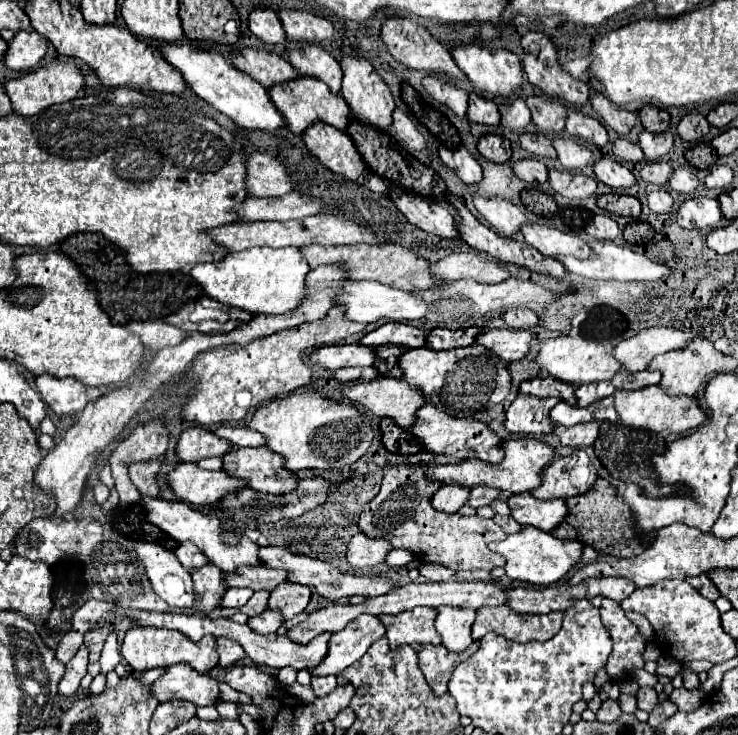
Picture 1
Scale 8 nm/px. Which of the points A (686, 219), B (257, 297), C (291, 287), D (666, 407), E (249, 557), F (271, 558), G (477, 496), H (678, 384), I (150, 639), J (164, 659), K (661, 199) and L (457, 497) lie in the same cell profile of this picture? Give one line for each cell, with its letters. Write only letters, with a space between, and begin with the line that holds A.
A
B C
D
E
F
G
H
I J
K
L

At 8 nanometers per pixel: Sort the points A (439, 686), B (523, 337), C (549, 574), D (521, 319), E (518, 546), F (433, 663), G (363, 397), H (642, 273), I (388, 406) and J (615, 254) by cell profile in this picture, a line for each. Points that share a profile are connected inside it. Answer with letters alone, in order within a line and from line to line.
A F
B
C E
D
G I
H J

